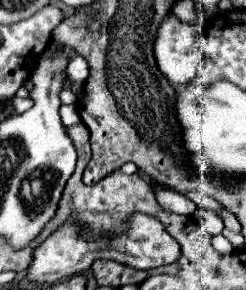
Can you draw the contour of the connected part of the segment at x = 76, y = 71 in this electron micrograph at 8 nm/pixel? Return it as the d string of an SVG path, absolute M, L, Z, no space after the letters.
M72 56L70 64L68 64L68 76L70 76L70 80L86 80L88 64L84 62L82 56Z

